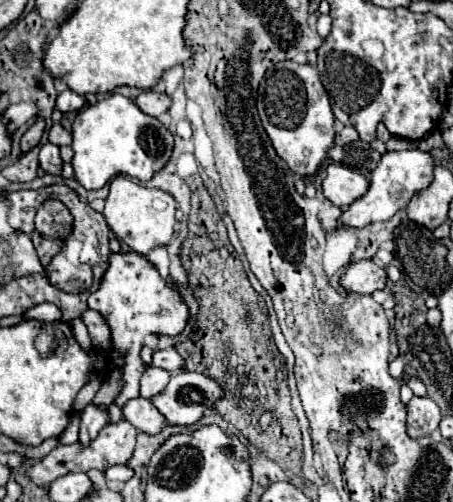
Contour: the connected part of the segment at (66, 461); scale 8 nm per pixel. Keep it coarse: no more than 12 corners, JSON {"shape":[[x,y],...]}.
{"shape":[[106,424],[88,446],[58,444],[26,470],[48,486],[66,472],[126,464],[138,430]]}

